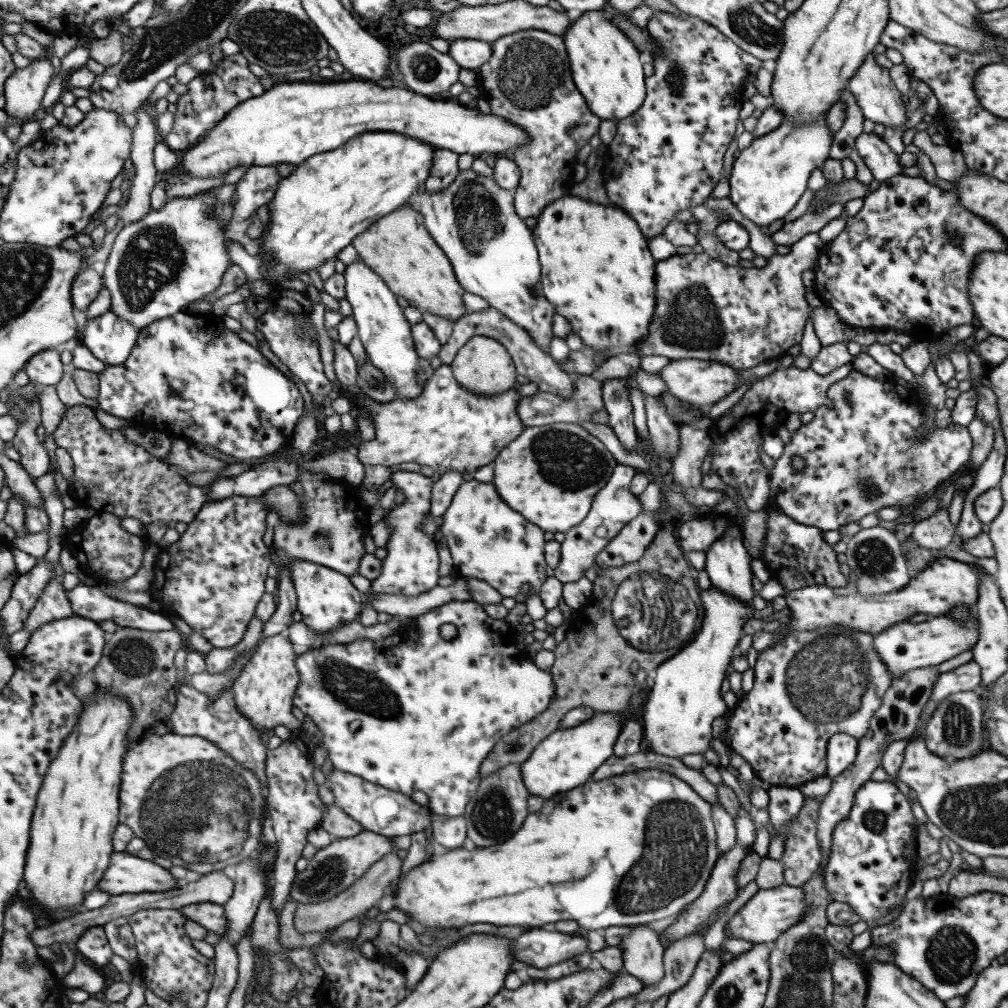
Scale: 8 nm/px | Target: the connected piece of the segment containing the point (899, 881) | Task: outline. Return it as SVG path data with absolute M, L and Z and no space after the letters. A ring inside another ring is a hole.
M895 740L884 750L881 765L891 775L889 780L871 779L858 788L848 816L834 828L830 858L824 868L824 885L833 901L849 904L869 925L904 904L908 888L919 873L915 818L910 802L896 785L909 741Z

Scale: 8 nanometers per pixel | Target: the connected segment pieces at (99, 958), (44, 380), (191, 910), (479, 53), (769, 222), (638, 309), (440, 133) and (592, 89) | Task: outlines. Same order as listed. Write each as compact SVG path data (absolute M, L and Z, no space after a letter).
M92 926L77 942L73 948L80 952L84 958L96 968L100 969L102 966L110 964L110 958L114 956L114 951L108 943L105 935L105 928L103 926Z
M48 349L35 354L24 367L30 382L39 387L55 386L63 377L64 364L60 361L60 353L56 349Z
M198 902L197 904L186 904L180 909L180 912L187 919L204 926L208 931L214 931L222 936L228 931L228 920L226 920L223 905L212 902Z
M460 38L449 43L449 55L461 68L476 68L486 64L493 54L493 44L474 38Z
M828 114L816 122L800 126L783 121L773 132L754 139L748 148L740 152L732 164L727 198L747 220L771 229L798 204L812 172L820 169L829 159L834 133L826 124L826 117Z
M569 193L554 200L554 203L549 206L546 206L535 221L536 226L532 229L532 236L534 236L534 244L536 244L540 256L541 284L543 287L546 286L546 288L544 288L545 297L550 301L550 304L555 306L556 313L565 316L568 321L570 321L572 331L580 336L584 345L594 347L594 349L598 349L598 351L602 351L602 353L608 353L608 355L612 357L618 355L618 353L636 353L634 352L634 345L636 345L640 339L644 339L644 337L648 335L648 331L650 331L650 319L654 318L657 297L657 261L654 260L646 236L642 234L638 223L626 212L623 212L615 206L600 205L596 202L583 200L578 196L570 196Z
M357 79L332 83L276 80L272 89L230 110L201 141L180 156L179 168L159 181L166 186L181 175L214 179L239 166L300 166L316 154L345 146L355 135L386 131L419 138L458 155L486 153L496 158L531 142L524 129L508 119L492 112L482 113L475 105L465 106L456 99L431 98L410 89L385 88Z
M609 9L586 11L574 16L564 35L573 81L584 95L588 107L604 120L625 119L633 115L647 95L646 74L640 62L640 52L630 37L612 21Z

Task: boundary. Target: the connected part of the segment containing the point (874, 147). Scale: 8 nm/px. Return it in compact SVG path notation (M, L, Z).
M876 133L860 134L855 148L860 159L872 171L874 180L883 182L888 178L902 175L903 166L898 161L898 155L884 143L882 137Z

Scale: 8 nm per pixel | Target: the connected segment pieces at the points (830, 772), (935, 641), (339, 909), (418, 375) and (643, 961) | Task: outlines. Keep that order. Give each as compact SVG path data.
M836 733L827 743L827 776L834 778L850 767L857 756L859 739L846 733Z
M974 614L966 621L956 621L946 615L934 616L920 624L897 623L879 634L873 635L873 650L893 677L903 676L916 668L936 667L960 655L971 651L979 638L979 623Z
M396 849L382 856L382 859L370 865L370 868L358 878L347 890L322 903L298 903L294 914L294 926L302 934L314 932L327 932L328 929L340 926L346 920L355 916L364 915L372 906L378 906L381 897L386 894L390 882L399 878L402 870L402 859L396 853Z
M360 258L346 267L343 275L346 278L345 299L352 305L358 336L372 364L388 376L396 388L396 398L420 396L426 386L426 378L418 367L419 356L414 347L411 325L396 301L396 294Z
M634 926L620 942L623 957L622 970L636 976L647 986L658 984L664 978L664 946L660 934L646 926Z

